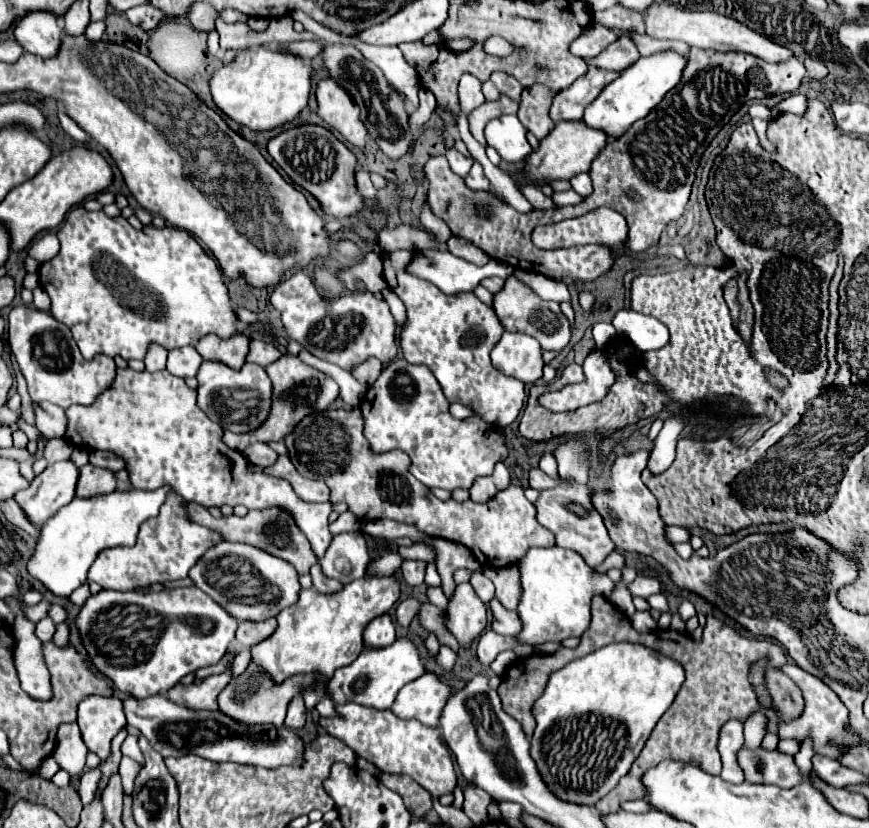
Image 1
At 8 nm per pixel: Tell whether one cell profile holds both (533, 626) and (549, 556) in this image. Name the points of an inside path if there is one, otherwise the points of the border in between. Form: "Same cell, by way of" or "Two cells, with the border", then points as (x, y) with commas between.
Same cell, by way of (554, 591)

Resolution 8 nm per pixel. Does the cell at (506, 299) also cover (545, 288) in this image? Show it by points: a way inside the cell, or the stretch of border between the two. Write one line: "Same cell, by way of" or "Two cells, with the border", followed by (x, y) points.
Two cells, with the border (513, 274), (516, 279), (531, 287), (538, 297), (557, 301), (560, 304)

